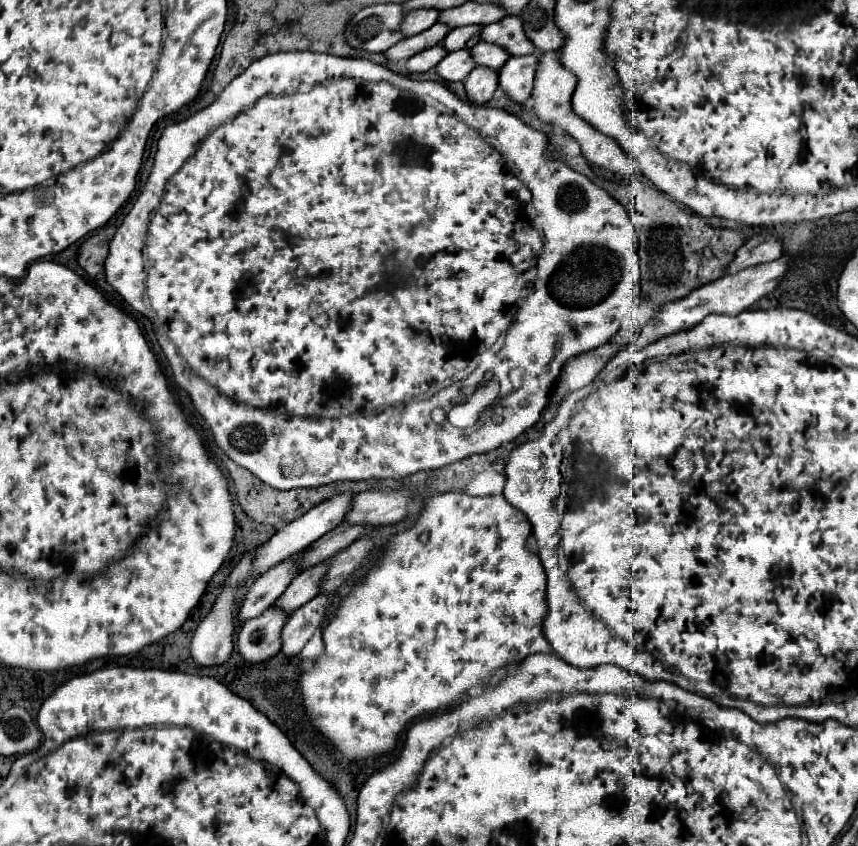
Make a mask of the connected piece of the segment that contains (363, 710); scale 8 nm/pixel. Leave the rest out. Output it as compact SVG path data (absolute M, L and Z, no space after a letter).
M444 492L430 496L424 502L424 510L420 512L418 520L412 528L406 528L404 532L392 536L386 544L384 554L376 560L376 564L368 570L362 582L358 582L348 596L340 602L334 618L328 622L328 626L322 630L322 640L326 644L326 650L314 660L310 670L304 670L298 676L298 692L302 696L302 704L306 708L306 714L312 722L312 726L324 734L332 746L348 760L362 762L366 758L392 752L398 744L400 732L416 718L430 716L442 708L450 708L460 702L460 698L478 684L486 684L492 674L498 668L506 668L510 664L520 664L526 656L536 652L554 652L550 642L544 636L542 622L548 614L546 606L546 574L540 564L540 558L528 550L526 540L530 536L532 528L530 522L522 512L518 512L512 504L506 502L502 494L492 496L470 496L466 492Z

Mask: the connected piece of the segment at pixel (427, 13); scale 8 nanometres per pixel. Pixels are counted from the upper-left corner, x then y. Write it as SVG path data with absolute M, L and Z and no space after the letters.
M414 10L414 12L408 12L404 18L402 18L402 34L404 36L414 36L414 34L420 34L422 30L430 28L436 24L438 20L438 10Z

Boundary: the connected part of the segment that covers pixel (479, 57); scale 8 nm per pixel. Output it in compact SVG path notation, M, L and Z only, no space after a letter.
M478 42L476 46L472 46L470 56L478 66L486 66L492 70L500 70L500 66L504 66L504 62L510 58L506 50L502 50L500 46L490 46L488 42Z

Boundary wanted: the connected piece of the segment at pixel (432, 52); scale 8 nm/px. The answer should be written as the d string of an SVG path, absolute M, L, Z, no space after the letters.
M438 44L438 46L434 46L434 48L422 50L420 54L412 56L412 58L406 62L406 68L408 68L408 72L412 72L412 74L422 74L422 72L434 68L446 54L448 54L448 52Z

